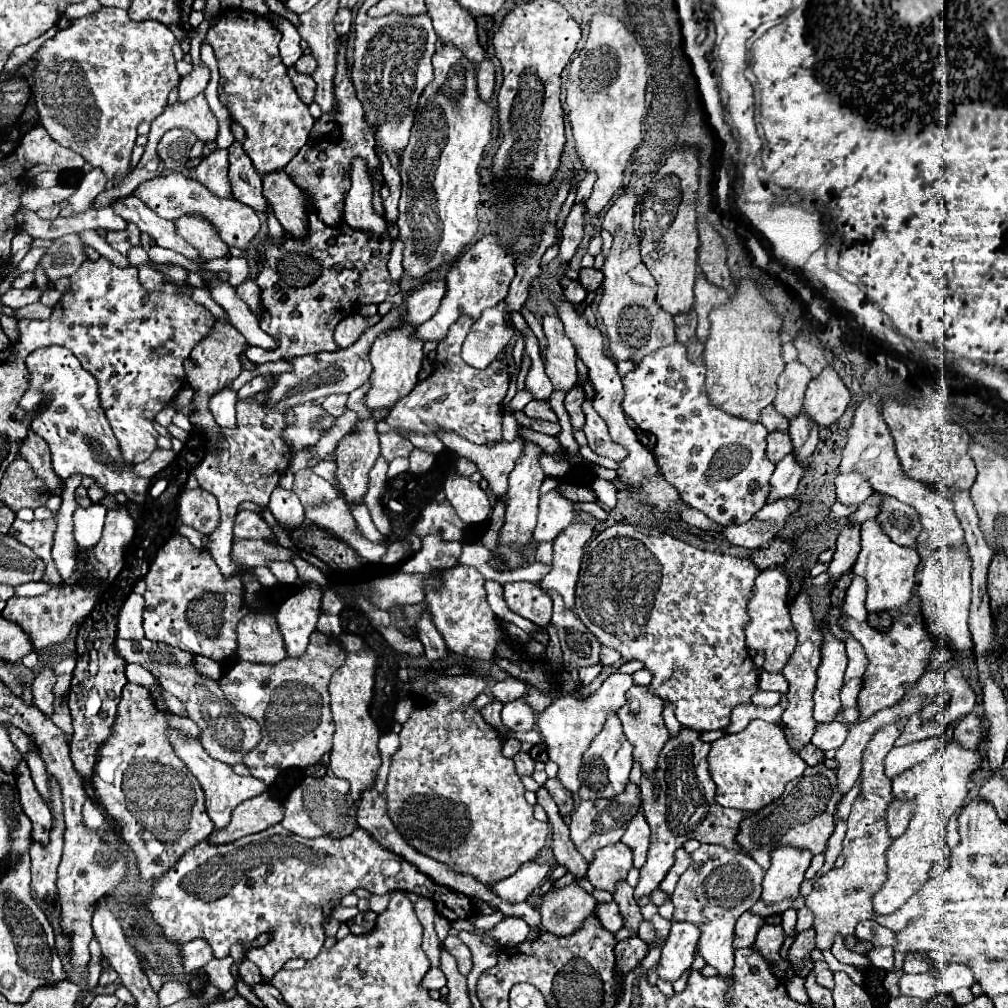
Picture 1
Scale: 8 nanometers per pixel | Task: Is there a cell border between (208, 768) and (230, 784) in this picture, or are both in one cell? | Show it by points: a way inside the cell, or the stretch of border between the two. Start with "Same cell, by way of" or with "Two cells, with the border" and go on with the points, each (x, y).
Same cell, by way of (213, 778)

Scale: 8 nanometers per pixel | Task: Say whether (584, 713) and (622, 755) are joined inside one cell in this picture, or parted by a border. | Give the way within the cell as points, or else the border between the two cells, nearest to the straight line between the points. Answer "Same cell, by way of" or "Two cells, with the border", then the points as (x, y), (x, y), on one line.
Two cells, with the border (576, 796), (581, 788), (579, 769), (581, 768), (583, 753), (591, 745), (592, 738), (595, 738), (601, 732), (607, 715), (617, 714)

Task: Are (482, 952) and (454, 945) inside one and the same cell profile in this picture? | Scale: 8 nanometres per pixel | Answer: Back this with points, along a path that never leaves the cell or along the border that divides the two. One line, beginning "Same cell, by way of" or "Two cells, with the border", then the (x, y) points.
Two cells, with the border (458, 936), (459, 939), (462, 939), (467, 944), (467, 947), (469, 947), (469, 949), (471, 950), (473, 968), (467, 978)

